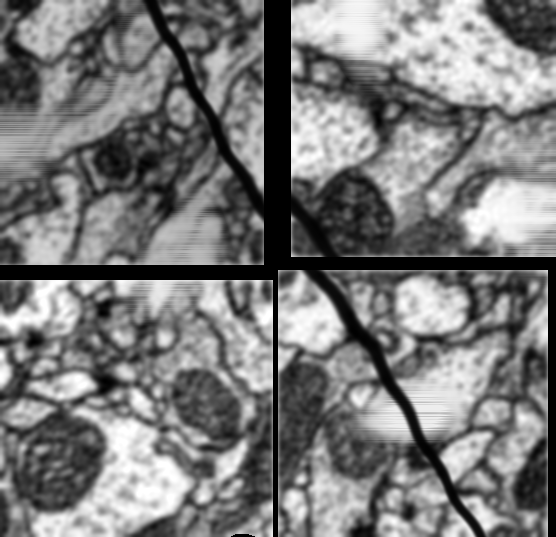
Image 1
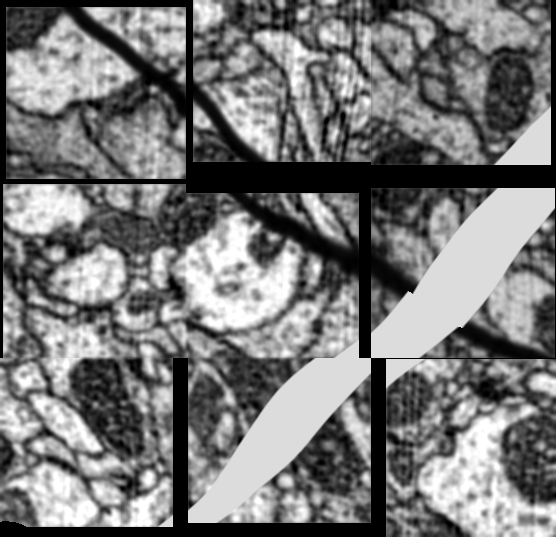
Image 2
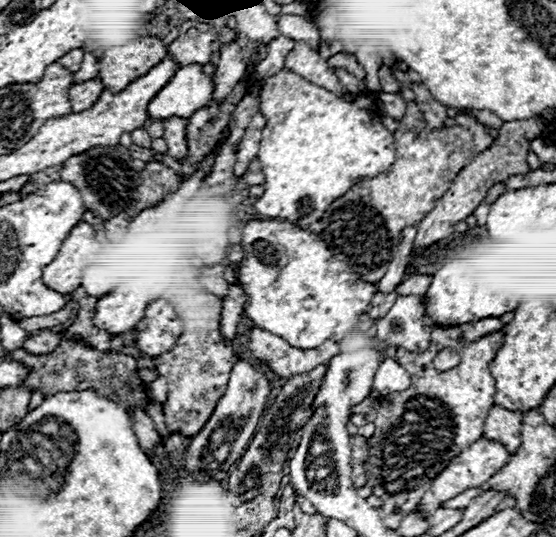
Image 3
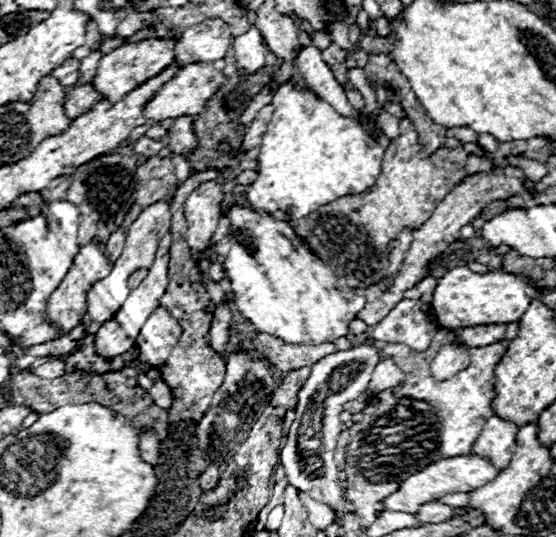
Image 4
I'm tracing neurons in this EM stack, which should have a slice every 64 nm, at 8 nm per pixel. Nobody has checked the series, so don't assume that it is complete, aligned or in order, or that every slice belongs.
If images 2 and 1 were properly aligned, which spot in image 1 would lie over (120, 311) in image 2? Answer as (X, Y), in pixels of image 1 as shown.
(404, 345)

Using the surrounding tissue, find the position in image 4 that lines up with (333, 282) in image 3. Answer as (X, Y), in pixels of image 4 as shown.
(327, 286)

